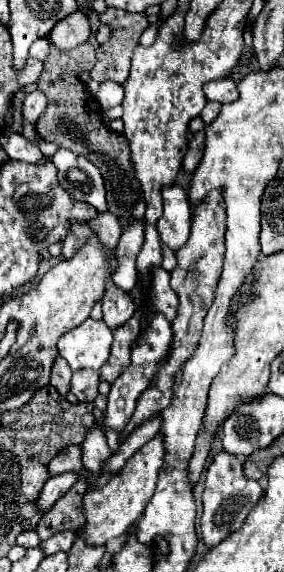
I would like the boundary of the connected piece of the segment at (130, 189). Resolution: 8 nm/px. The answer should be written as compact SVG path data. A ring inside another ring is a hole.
M89 41L79 45L71 53L59 53L55 47L49 49L45 69L37 81L39 91L47 95L49 105L41 113L39 121L35 123L35 129L41 139L51 141L77 155L83 155L95 167L99 167L105 179L105 187L107 187L109 211L119 219L121 231L125 231L129 225L139 223L145 215L143 191L139 187L139 181L135 179L135 173L129 161L127 139L123 139L121 133L115 133L103 125L99 103L89 95L87 87L79 79L79 75L83 71L91 71L93 65L95 65L95 47ZM71 125L77 125L77 127L71 127Z

